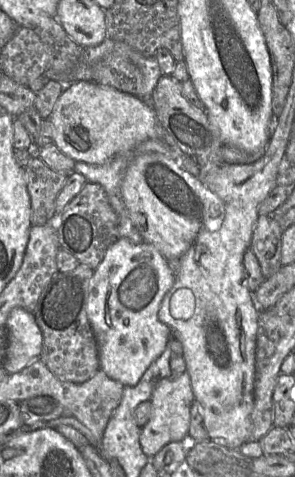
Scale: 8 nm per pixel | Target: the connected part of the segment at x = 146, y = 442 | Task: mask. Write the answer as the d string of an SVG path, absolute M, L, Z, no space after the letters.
M188 373L160 380L150 398L151 414L148 422L141 428L139 442L142 451L153 458L165 445L189 438L190 410L194 402L191 380Z

